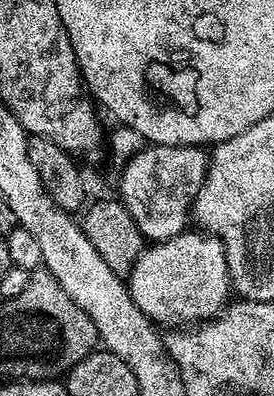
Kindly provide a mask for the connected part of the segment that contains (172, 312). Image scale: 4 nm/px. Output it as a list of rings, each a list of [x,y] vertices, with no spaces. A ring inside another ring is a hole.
[[[187,229],[176,237],[147,246],[130,271],[128,288],[132,301],[155,324],[197,325],[218,318],[232,296],[222,240],[213,233]]]

